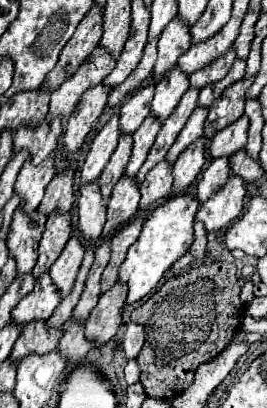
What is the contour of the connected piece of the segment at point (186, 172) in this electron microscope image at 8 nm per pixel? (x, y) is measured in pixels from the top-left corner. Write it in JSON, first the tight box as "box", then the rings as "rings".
{"box":[172,138,206,194],"rings":[[[206,138],[196,140],[194,144],[190,144],[190,148],[186,148],[178,160],[172,166],[172,176],[174,176],[174,184],[172,184],[172,192],[174,194],[184,194],[192,182],[196,180],[196,176],[200,174],[204,162],[206,162],[206,154],[204,154],[204,142]]]}

